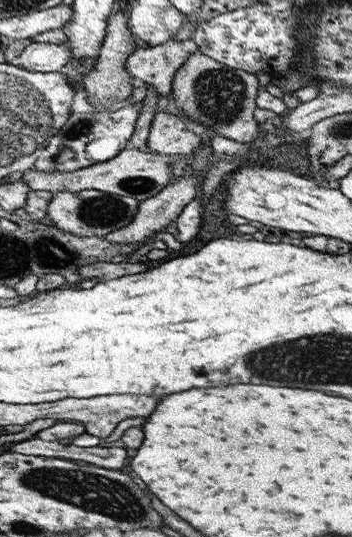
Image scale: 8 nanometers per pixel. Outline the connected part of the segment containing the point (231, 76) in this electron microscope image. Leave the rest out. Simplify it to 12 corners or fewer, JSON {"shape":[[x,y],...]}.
{"shape":[[195,51],[169,108],[225,139],[257,138],[255,75]]}

